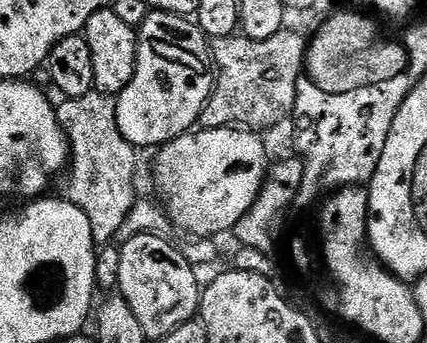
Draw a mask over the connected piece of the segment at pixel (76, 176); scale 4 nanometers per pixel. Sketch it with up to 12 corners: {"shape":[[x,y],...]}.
{"shape":[[57,103],[70,144],[61,193],[109,246],[140,198],[118,104]]}

